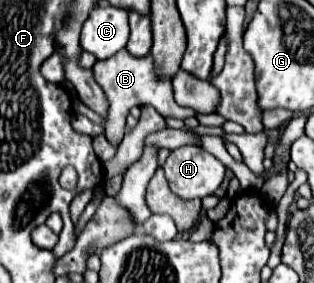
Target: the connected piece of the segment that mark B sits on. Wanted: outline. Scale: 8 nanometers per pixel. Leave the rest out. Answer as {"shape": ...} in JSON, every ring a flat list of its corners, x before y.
{"shape":[[122,49,114,57,108,57,106,61,96,61,92,71,94,71,96,83,102,87,102,91,106,93,106,99,108,99,108,125,106,125,104,133,106,133,106,139,110,141,110,145,114,145,114,147,118,147,122,143,126,115,129,114,130,109,133,107,152,105,162,117,186,119,186,117,196,115,194,109,182,107,182,105,178,105,174,101,170,79,166,79,166,77,160,79,158,77,156,67,154,67,154,59,150,55,138,59,138,57,130,55,126,49]]}

